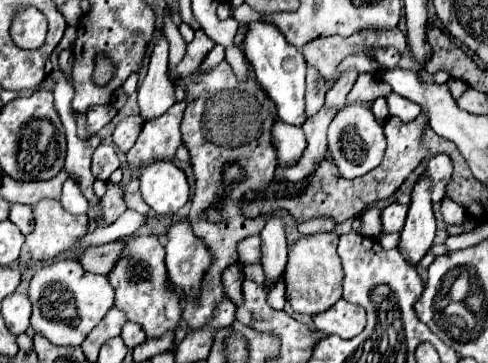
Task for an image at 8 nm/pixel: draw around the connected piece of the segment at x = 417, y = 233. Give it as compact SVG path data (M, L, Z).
M422 176L412 188L410 212L402 230L400 246L398 246L408 264L416 266L428 254L434 240L434 232L436 232L436 222L432 214L428 178Z

